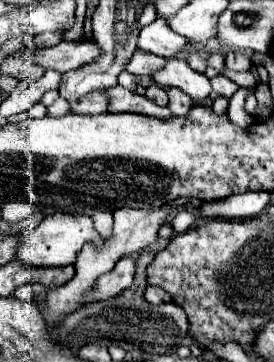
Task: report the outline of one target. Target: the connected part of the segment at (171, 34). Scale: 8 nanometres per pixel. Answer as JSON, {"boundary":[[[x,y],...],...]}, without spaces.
{"boundary":[[[154,20],[152,24],[144,26],[140,30],[140,40],[138,40],[138,46],[146,52],[152,52],[156,56],[162,56],[162,58],[174,58],[178,56],[190,42],[176,34],[166,20]]]}

